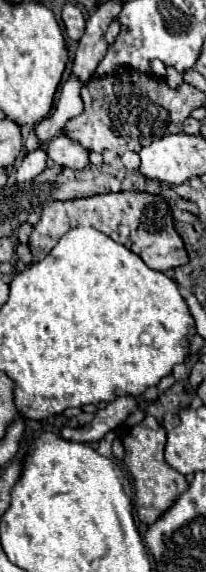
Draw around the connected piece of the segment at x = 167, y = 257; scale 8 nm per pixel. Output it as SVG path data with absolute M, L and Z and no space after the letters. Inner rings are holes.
M118 192L118 194L98 194L92 198L78 198L68 202L50 202L44 206L40 222L34 226L28 246L34 254L34 260L42 260L56 242L76 226L92 226L122 246L130 248L152 268L166 272L168 268L184 266L188 262L188 254L184 250L182 238L176 234L172 224L172 212L168 204L160 196L152 196L146 192Z

